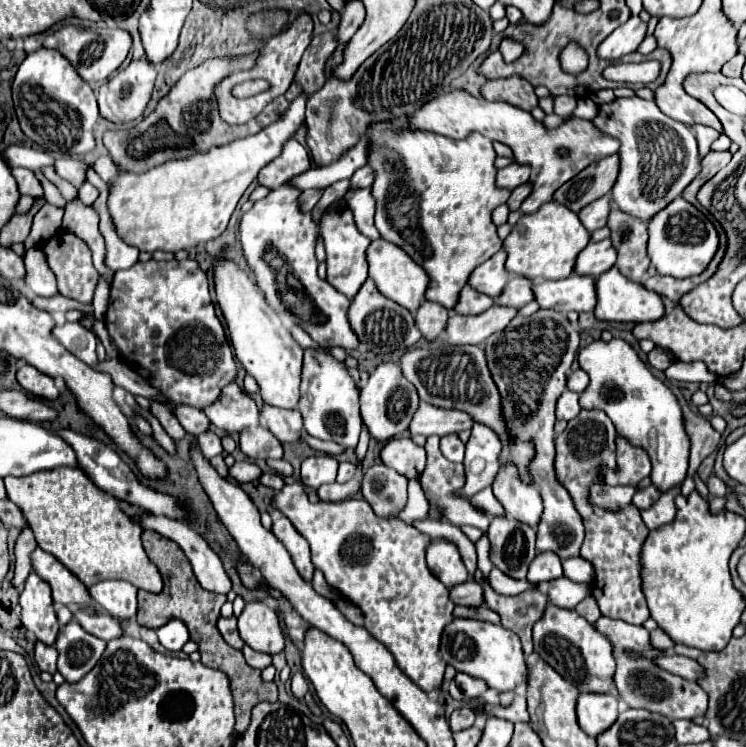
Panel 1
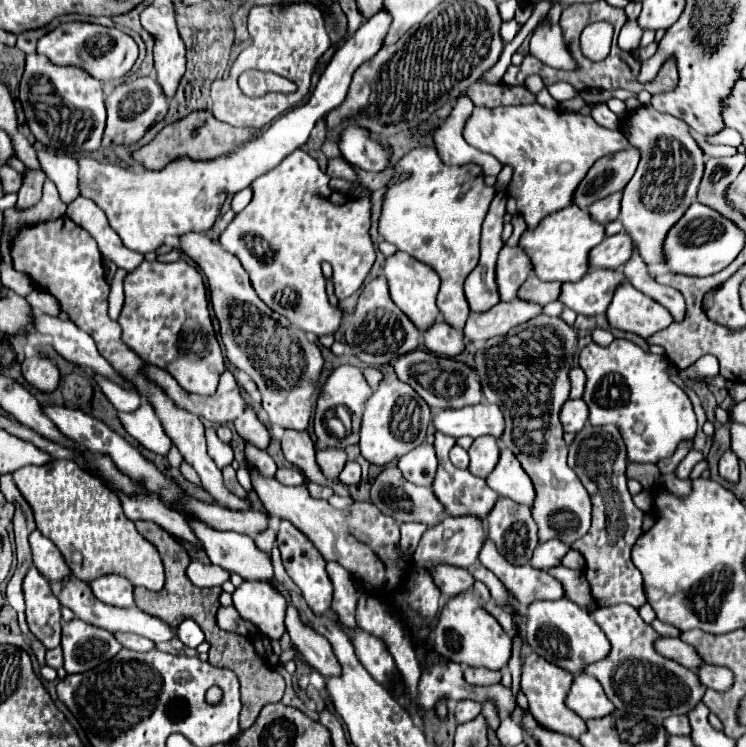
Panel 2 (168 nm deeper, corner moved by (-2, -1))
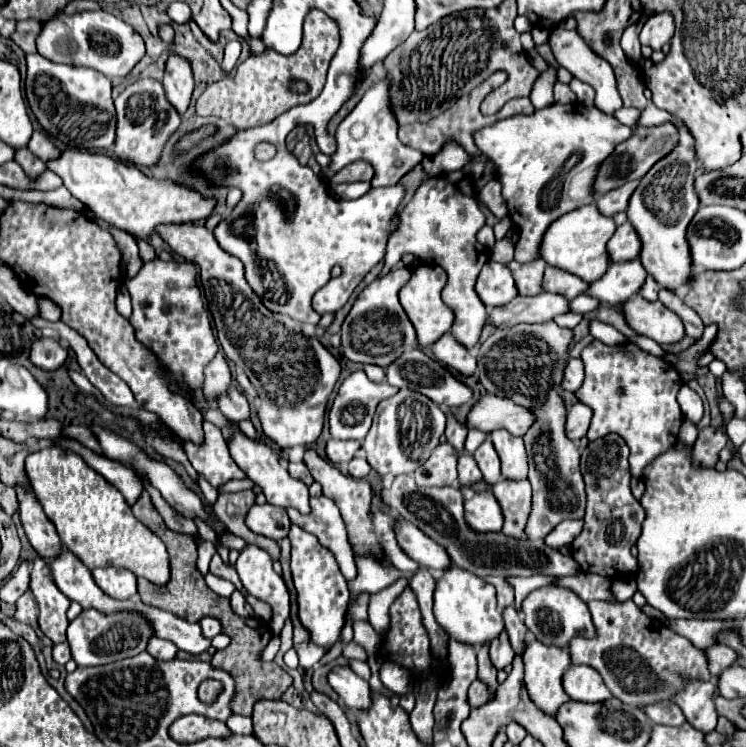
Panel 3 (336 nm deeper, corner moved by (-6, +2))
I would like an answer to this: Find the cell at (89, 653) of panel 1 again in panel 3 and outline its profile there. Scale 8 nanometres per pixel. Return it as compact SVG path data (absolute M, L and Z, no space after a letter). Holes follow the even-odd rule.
M97 609L81 611L81 615L71 621L67 629L67 641L71 645L73 659L79 667L91 665L107 665L127 657L135 657L137 653L147 651L149 639L155 637L151 623L145 621L141 613L135 611L115 611L115 613L101 613Z

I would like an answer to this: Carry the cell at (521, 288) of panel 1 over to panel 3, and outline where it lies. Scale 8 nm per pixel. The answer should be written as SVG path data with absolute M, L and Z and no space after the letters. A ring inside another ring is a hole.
M547 267L545 269L543 285L545 285L545 291L549 291L549 293L563 293L565 297L571 297L571 299L575 299L577 295L585 293L587 287L589 287L587 281L579 279L573 273L557 269L557 267Z

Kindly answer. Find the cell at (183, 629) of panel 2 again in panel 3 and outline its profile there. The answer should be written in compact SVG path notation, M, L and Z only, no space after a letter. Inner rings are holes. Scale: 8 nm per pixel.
M205 617L205 619L201 619L199 623L203 625L203 635L205 635L205 637L215 637L215 635L219 635L219 633L223 631L221 621L215 619L215 617Z

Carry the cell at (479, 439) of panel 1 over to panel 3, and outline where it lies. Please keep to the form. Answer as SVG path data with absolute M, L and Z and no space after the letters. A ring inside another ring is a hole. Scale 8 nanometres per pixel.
M487 439L475 453L473 453L481 473L483 473L483 481L489 485L495 485L501 479L501 469L499 469L499 457L491 445L491 439Z

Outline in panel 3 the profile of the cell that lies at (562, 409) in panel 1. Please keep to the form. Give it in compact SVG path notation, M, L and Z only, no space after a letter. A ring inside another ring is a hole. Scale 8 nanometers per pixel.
M575 403L567 413L567 437L571 441L579 441L585 437L591 423L591 409L587 405Z

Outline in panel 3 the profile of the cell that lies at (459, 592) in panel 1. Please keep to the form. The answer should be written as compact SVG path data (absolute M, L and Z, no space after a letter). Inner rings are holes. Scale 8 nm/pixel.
M405 519L395 521L395 537L399 547L421 567L433 567L433 569L447 569L451 561L447 559L447 553L443 553L443 547L431 541L425 533L421 533L415 525L407 523Z

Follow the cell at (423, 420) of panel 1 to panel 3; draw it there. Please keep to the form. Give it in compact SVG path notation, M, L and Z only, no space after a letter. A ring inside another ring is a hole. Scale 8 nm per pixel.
M481 397L471 409L467 425L483 429L487 435L493 429L507 429L511 435L523 437L535 423L535 413L505 397Z

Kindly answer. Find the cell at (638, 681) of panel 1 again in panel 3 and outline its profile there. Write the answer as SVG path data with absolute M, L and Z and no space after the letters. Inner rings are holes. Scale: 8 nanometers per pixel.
M631 599L619 605L607 605L605 601L589 601L587 605L597 635L593 639L577 635L569 641L571 663L597 669L609 691L623 703L639 707L647 705L647 701L669 701L683 677L709 681L709 659L703 649L671 633L661 621L639 613L639 607Z

